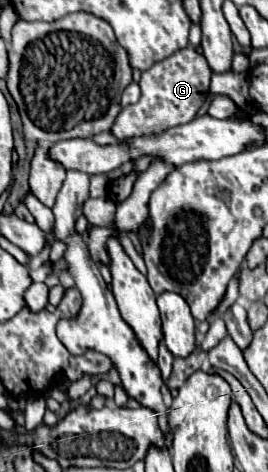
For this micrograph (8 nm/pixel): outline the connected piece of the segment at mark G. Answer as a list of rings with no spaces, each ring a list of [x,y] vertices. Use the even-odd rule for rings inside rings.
[[[193,46],[177,50],[175,54],[157,62],[155,66],[151,66],[141,74],[139,80],[141,98],[137,104],[121,108],[119,118],[115,118],[115,126],[111,126],[111,134],[123,140],[129,136],[163,132],[167,128],[191,122],[207,98],[209,78],[211,78],[211,68],[207,66],[203,54],[197,54]]]

